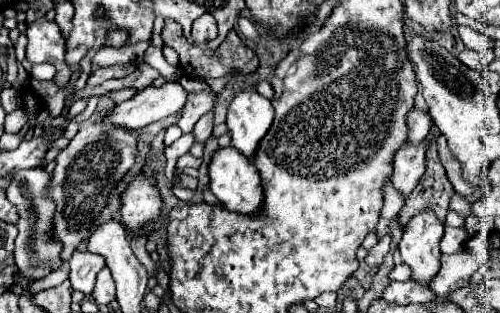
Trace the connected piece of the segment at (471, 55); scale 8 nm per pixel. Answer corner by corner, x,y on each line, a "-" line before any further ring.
464,48
462,54
458,54
458,60
462,64
466,64
468,68
474,68
474,70
480,70
482,68
482,64
480,64
480,52
476,52
476,50

